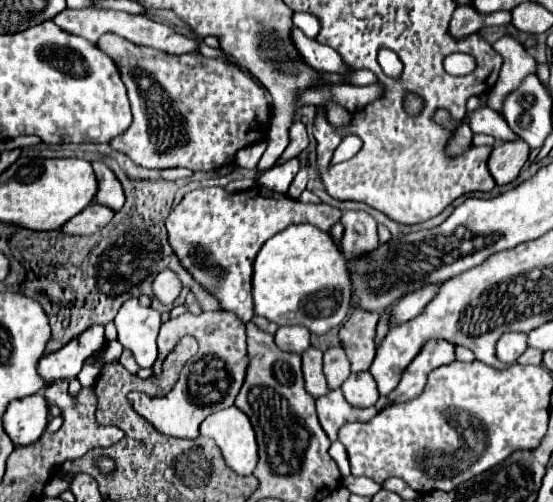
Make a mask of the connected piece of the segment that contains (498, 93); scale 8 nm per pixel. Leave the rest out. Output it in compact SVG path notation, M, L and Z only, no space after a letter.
M503 35L499 41L493 43L493 49L503 55L503 73L499 73L499 79L495 87L489 91L489 107L495 111L501 111L503 99L519 87L523 75L535 73L535 59L525 53L521 43L513 39L511 35Z

